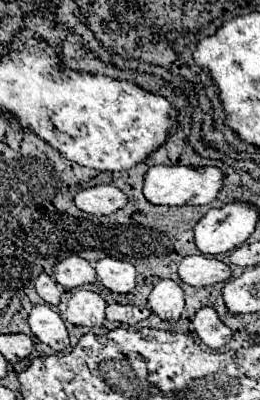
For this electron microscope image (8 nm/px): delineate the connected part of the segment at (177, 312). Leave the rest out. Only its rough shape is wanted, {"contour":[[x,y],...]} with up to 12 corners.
{"contour":[[161,279],[149,293],[147,307],[163,321],[177,321],[183,291]]}

